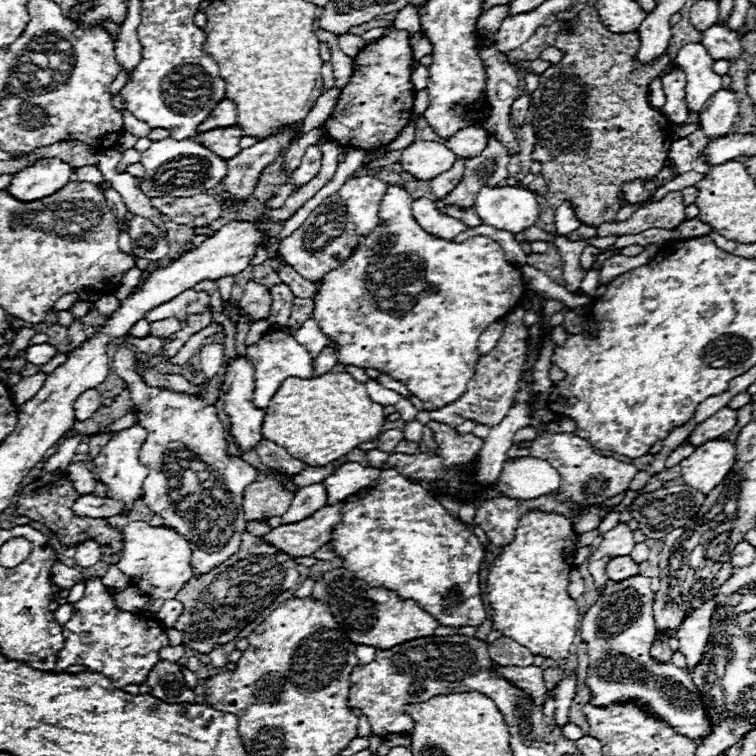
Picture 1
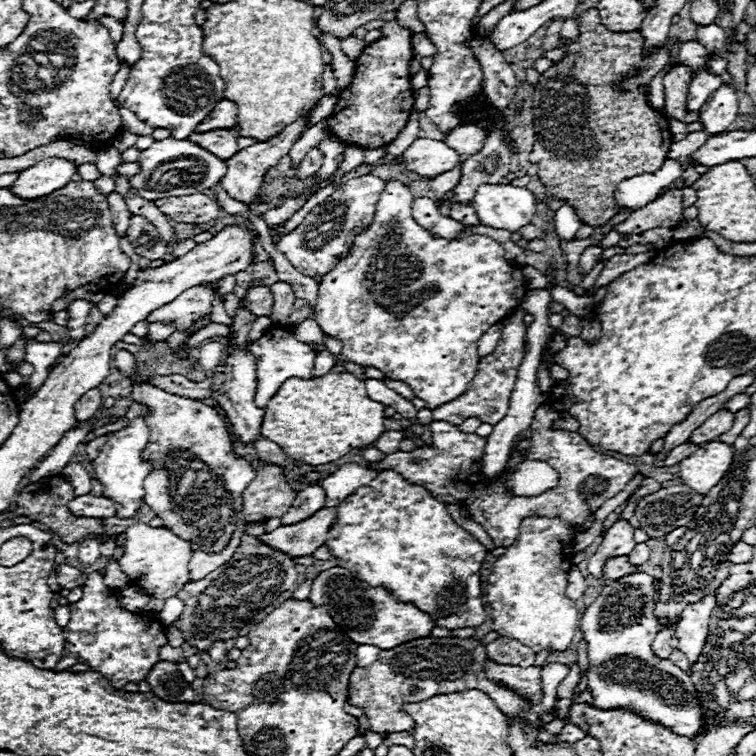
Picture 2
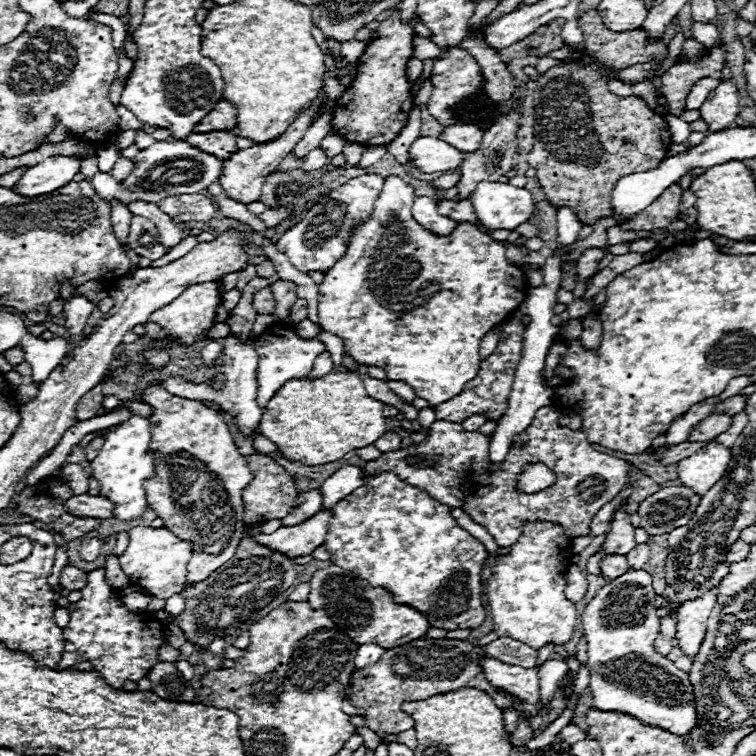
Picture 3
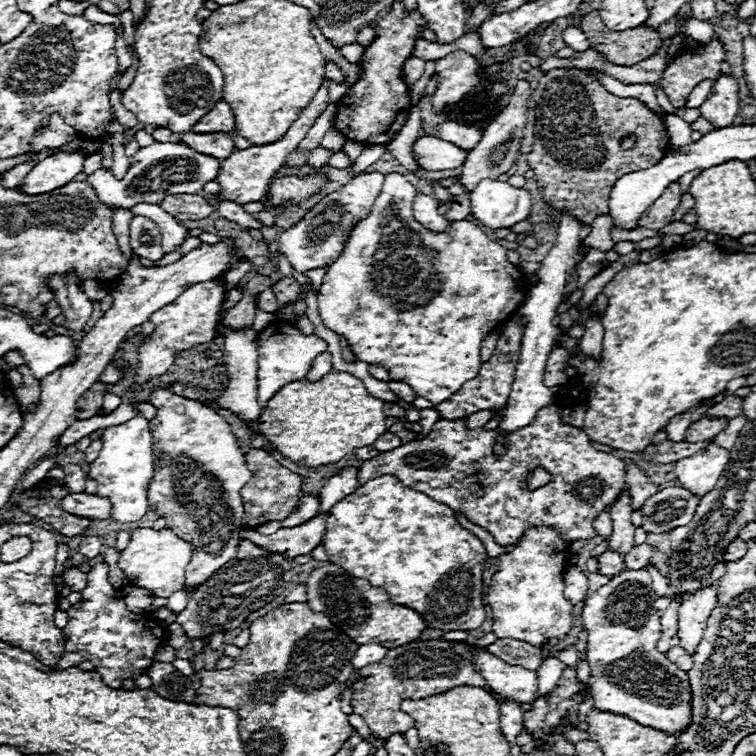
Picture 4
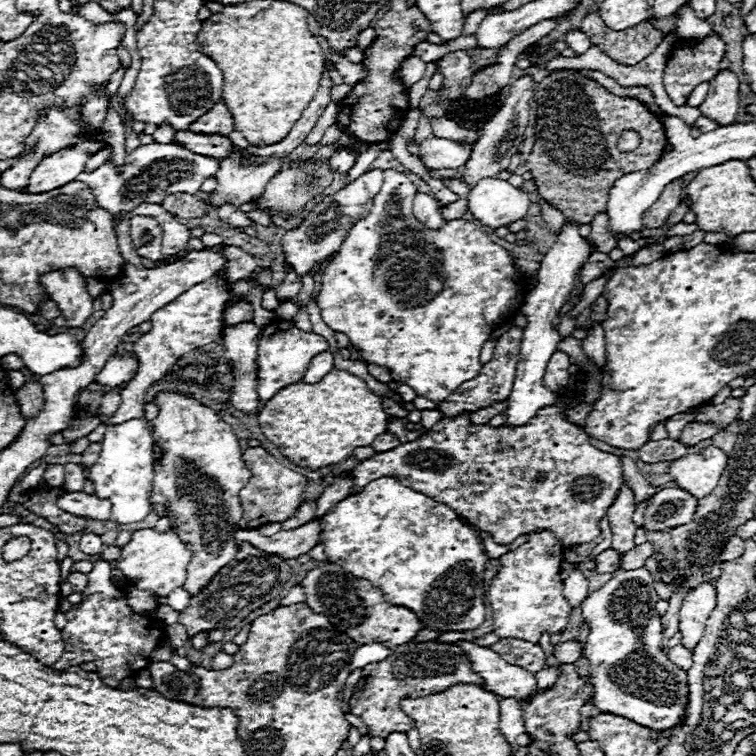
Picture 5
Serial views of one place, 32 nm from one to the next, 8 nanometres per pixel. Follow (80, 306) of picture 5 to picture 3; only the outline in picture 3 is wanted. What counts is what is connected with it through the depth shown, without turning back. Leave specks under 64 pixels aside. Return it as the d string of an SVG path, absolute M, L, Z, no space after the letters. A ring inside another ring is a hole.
M64 284L60 290L60 298L64 300L64 312L66 312L64 326L68 328L70 336L80 336L84 334L84 326L94 304L84 296L72 296L72 294L74 294L74 288L70 284Z

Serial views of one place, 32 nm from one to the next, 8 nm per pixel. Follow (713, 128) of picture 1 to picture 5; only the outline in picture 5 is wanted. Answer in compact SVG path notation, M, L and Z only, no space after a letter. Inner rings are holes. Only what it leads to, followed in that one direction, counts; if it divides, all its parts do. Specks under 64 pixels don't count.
M730 70L718 72L714 80L710 80L710 90L706 100L700 104L702 116L714 120L718 126L734 124L734 118L740 108L740 96L738 96L738 76Z

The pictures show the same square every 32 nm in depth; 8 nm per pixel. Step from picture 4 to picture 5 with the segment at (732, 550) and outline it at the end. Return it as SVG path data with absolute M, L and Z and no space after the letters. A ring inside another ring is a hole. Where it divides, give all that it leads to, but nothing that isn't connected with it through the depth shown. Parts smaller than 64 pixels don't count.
M732 536L732 538L728 540L728 544L724 546L720 560L722 560L722 562L724 562L724 560L736 560L738 556L742 556L742 552L744 552L744 540L738 538L738 536Z

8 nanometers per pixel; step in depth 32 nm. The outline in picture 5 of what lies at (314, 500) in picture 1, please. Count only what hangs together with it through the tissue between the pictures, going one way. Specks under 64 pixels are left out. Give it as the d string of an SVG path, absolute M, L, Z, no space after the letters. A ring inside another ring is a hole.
M304 500L304 502L300 504L300 508L298 508L298 514L294 514L294 516L290 516L290 520L282 522L282 528L284 528L284 530L298 528L298 526L310 522L310 520L314 518L314 514L316 514L316 502L312 502L312 500Z

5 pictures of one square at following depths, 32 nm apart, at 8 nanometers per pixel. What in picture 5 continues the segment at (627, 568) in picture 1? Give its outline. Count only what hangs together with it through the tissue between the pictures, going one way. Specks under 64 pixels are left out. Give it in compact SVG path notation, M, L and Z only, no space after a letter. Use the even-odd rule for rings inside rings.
M606 550L602 554L596 556L596 572L598 574L606 574L606 572L616 572L620 568L620 560L622 556L614 550Z

